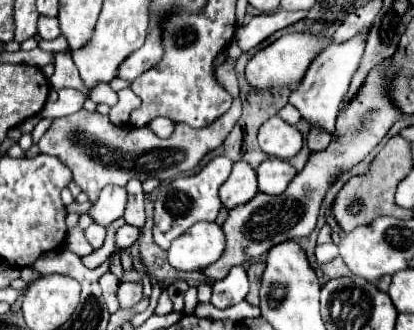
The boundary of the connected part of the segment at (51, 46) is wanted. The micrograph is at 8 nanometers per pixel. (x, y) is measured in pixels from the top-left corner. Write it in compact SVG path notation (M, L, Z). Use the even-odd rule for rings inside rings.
M57 37L57 39L53 39L53 41L41 39L41 41L39 41L39 47L41 47L43 51L49 51L49 53L65 53L65 51L69 51L67 39L63 39L63 37Z

